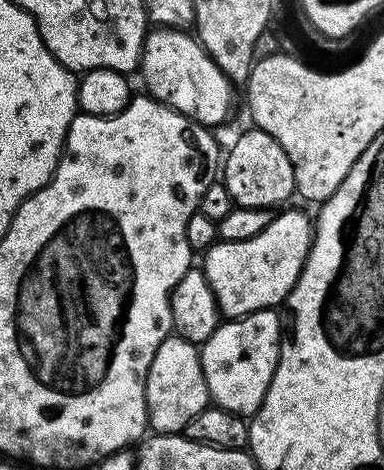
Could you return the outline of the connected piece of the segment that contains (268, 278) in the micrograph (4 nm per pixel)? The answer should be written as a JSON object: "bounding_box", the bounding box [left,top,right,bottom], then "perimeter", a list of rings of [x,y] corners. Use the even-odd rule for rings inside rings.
{"bounding_box":[200,208,314,319],"perimeter":[[[287,208],[285,211],[287,213],[282,213],[279,215],[271,216],[268,227],[264,227],[264,231],[260,231],[260,235],[252,235],[252,239],[244,239],[240,243],[232,243],[231,241],[219,240],[217,243],[210,246],[209,249],[205,250],[204,256],[206,257],[200,262],[200,268],[202,274],[208,279],[208,283],[212,287],[212,295],[216,299],[218,304],[218,312],[223,318],[233,319],[235,317],[247,317],[250,313],[255,313],[261,309],[274,309],[275,307],[281,306],[285,302],[286,296],[292,291],[292,287],[296,283],[296,279],[300,279],[300,271],[304,267],[306,262],[306,256],[310,250],[310,240],[314,237],[314,221],[306,213],[301,213],[298,209]]]}

